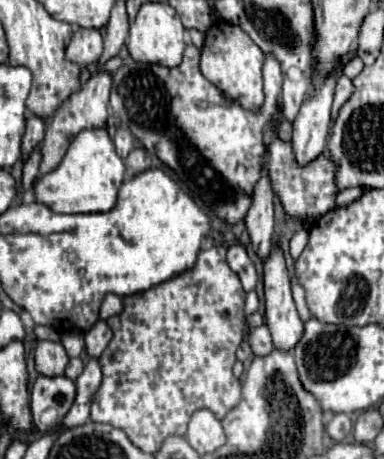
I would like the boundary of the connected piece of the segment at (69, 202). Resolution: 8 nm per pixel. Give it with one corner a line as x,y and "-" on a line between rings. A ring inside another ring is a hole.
100,127
100,129
84,129
72,139
72,143
70,143
64,159
60,161
60,165
34,181
34,195
36,195
38,203
48,205
56,213
104,213
104,211
114,207
118,189
122,185
122,179
124,179
124,163
116,155
114,143
108,137
106,129
104,127

